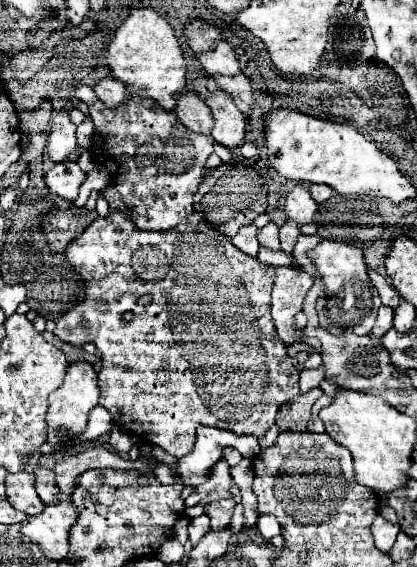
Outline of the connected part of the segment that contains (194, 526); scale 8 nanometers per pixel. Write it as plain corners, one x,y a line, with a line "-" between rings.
199,515
189,521
189,541
191,543
197,543
207,531
209,531
209,517
207,515

